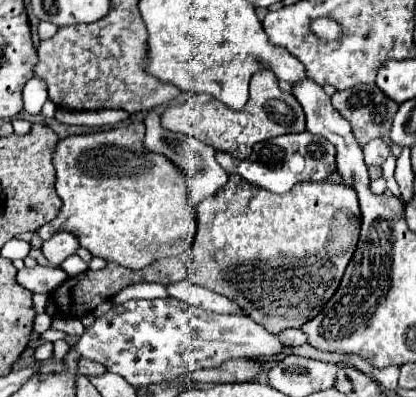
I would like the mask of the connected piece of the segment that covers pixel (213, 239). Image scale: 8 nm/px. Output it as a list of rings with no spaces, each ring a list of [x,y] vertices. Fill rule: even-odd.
[[[230,175],[228,183],[218,189],[218,193],[206,197],[196,205],[198,211],[198,235],[188,253],[154,261],[142,271],[122,267],[118,263],[106,263],[100,271],[86,271],[84,275],[68,279],[60,289],[54,291],[52,299],[58,307],[58,313],[64,317],[82,317],[84,313],[96,309],[104,299],[114,297],[128,283],[154,281],[154,283],[174,283],[190,277],[190,269],[198,269],[200,285],[212,291],[218,291],[238,303],[244,309],[244,315],[264,325],[272,335],[278,335],[284,329],[302,327],[306,321],[314,319],[328,299],[336,293],[346,265],[352,259],[352,253],[360,235],[360,207],[356,191],[344,183],[298,183],[288,193],[276,195],[266,189],[250,185],[238,175]]]

